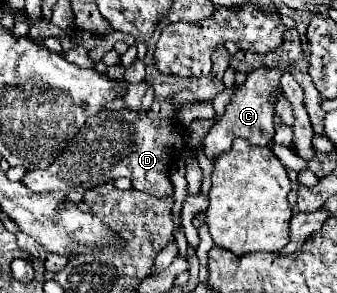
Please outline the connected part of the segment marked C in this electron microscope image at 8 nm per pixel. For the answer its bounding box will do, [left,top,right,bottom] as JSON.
[203,67,281,161]

